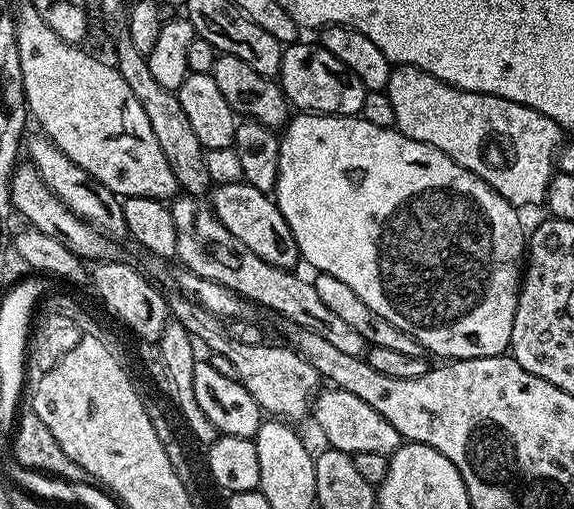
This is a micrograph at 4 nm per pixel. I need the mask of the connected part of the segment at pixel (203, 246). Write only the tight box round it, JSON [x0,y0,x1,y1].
[170,196,368,357]

